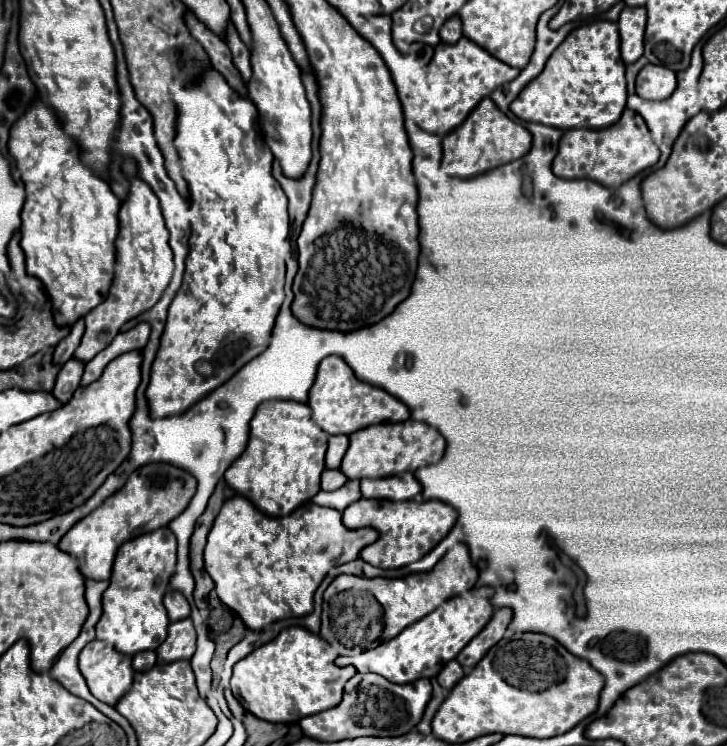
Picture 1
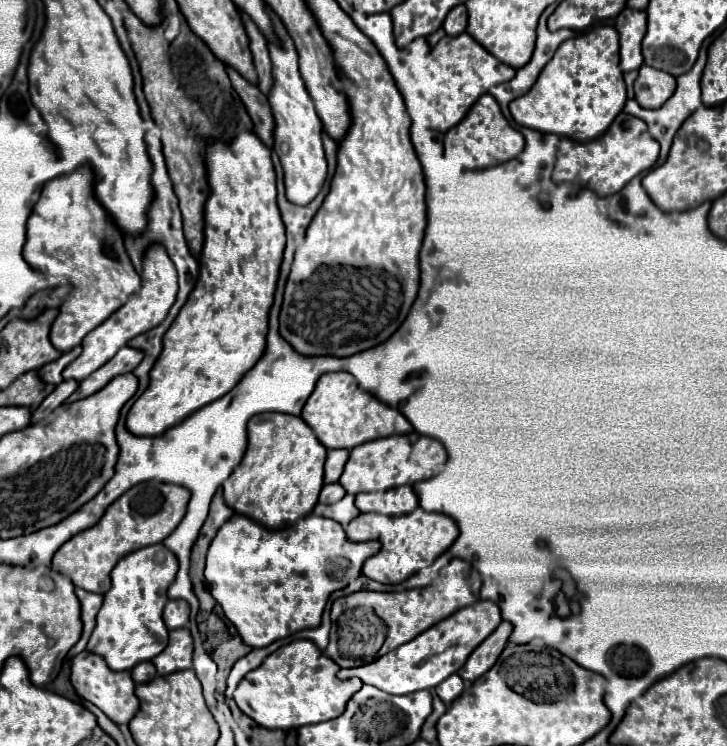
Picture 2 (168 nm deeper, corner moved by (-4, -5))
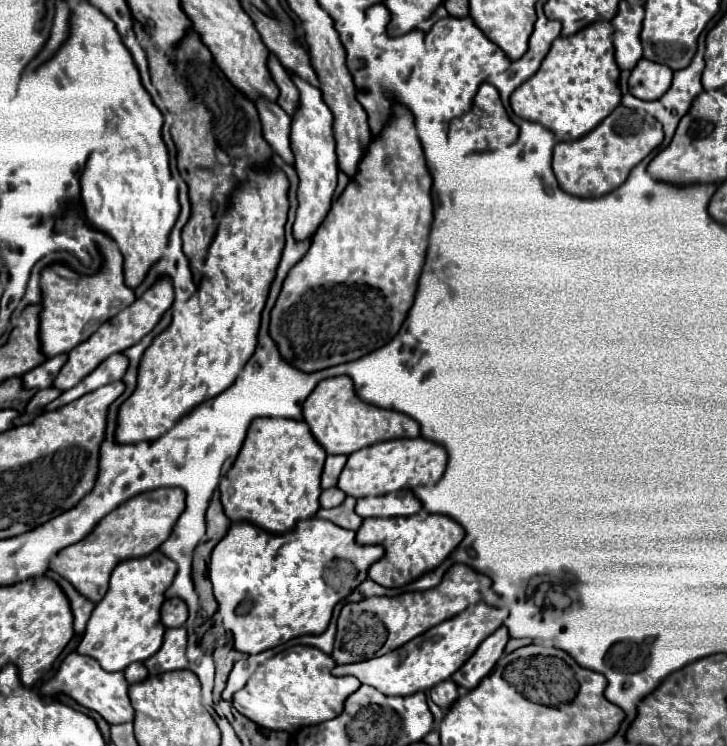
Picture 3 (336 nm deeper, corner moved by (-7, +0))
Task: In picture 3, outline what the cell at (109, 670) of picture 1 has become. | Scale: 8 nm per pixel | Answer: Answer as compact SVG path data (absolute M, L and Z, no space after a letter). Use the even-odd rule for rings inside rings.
M71 652L65 656L61 662L59 672L55 678L51 678L47 684L41 686L41 694L53 696L53 694L67 694L73 700L77 700L81 706L99 712L109 724L123 724L123 722L133 722L133 706L129 700L129 682L125 680L123 672L107 672L99 666L99 662L91 656L83 656L79 652Z

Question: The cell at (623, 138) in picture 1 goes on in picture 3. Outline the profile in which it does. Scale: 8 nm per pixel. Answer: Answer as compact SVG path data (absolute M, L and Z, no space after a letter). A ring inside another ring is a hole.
M617 106L595 130L573 142L557 142L553 150L553 172L567 194L589 198L619 188L629 172L663 142L663 130L651 116Z

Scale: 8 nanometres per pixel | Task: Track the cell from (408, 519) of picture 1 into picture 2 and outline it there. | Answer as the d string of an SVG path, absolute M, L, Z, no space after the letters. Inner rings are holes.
M418 507L408 515L392 515L392 517L382 517L378 513L362 513L346 527L346 535L350 541L358 543L380 541L382 543L380 553L364 563L362 573L378 583L396 585L406 581L420 569L432 565L444 551L448 551L458 537L458 525L448 515L428 513Z

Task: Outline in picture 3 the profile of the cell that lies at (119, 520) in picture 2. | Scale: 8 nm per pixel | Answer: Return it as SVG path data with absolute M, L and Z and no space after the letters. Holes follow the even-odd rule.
M155 488L133 496L119 508L109 512L83 540L63 548L53 560L51 570L69 580L83 596L99 602L109 588L113 568L127 558L151 554L171 534L177 518L185 510L185 492L181 488Z

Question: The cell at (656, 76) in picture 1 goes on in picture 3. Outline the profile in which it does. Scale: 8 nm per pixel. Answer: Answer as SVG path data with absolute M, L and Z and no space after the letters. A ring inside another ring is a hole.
M641 58L631 70L629 92L639 100L659 100L671 86L673 72L669 66Z

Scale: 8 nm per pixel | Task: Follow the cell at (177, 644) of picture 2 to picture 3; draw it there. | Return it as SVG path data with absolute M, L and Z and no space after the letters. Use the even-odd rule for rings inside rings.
M169 628L165 632L163 646L155 656L145 660L145 666L149 668L149 674L163 674L171 670L183 670L187 668L189 660L185 656L187 650L187 630L185 628Z

